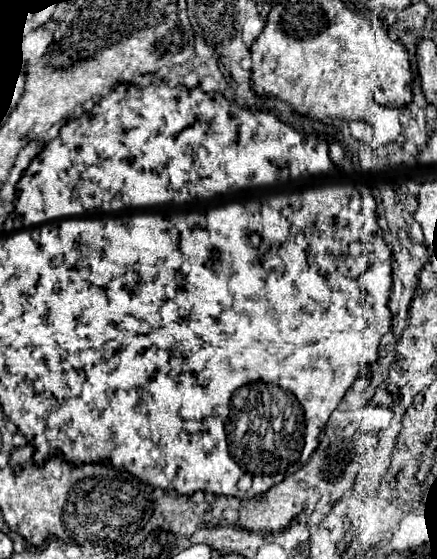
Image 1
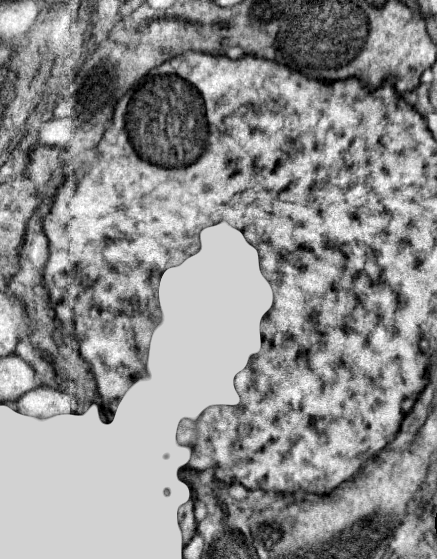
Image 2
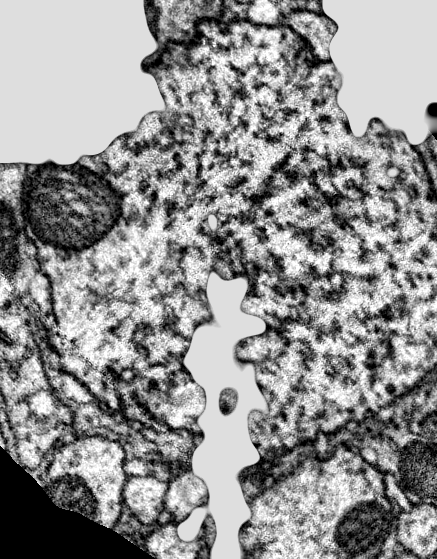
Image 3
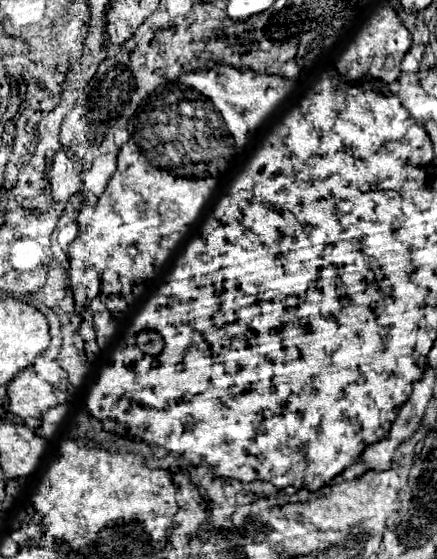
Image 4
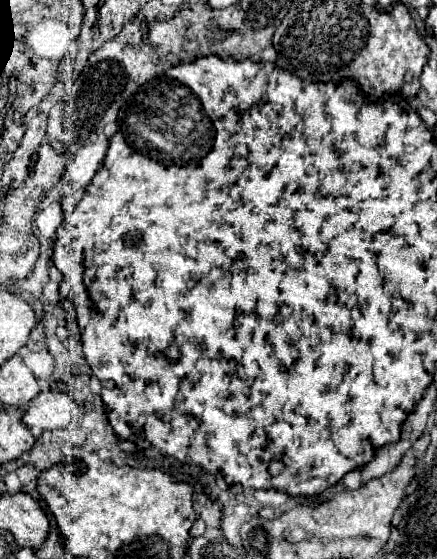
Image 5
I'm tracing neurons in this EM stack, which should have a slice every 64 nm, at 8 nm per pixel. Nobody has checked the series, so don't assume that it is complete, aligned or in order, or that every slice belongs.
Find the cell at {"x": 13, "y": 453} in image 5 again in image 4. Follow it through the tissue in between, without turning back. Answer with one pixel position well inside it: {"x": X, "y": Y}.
{"x": 21, "y": 452}

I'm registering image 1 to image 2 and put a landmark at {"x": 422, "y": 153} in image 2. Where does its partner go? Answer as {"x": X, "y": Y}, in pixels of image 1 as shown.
{"x": 8, "y": 379}

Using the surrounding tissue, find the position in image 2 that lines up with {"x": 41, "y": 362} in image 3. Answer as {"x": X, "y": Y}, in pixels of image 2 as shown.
{"x": 35, "y": 212}

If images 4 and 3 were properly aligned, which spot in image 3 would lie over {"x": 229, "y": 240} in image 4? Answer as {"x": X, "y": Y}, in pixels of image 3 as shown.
{"x": 222, "y": 240}

